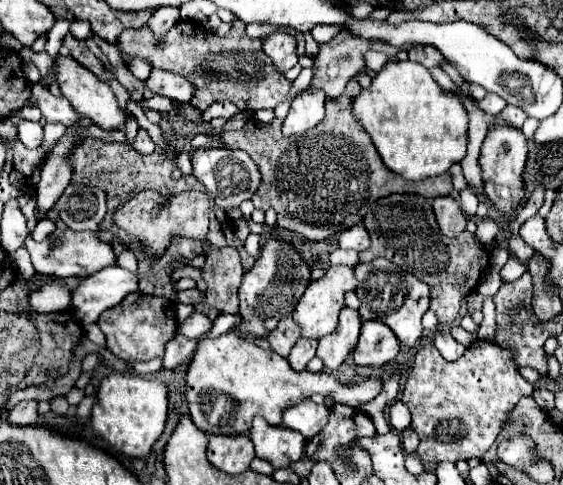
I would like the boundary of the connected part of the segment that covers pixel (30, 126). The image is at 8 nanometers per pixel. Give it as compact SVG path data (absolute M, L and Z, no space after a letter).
M21 121L19 123L19 141L29 149L41 147L43 127L39 123L33 123L33 121Z

